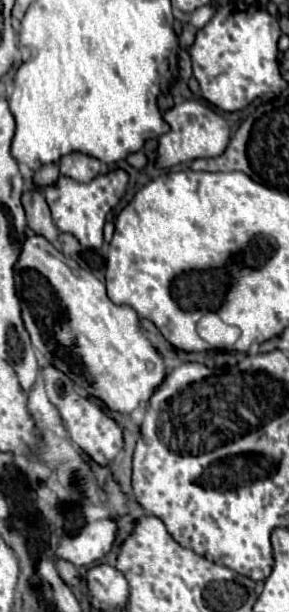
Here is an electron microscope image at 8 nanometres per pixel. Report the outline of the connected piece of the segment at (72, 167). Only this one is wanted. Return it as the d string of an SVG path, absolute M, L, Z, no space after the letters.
M71 153L59 161L59 169L61 175L71 177L73 181L79 183L87 183L99 175L99 161L83 153Z

